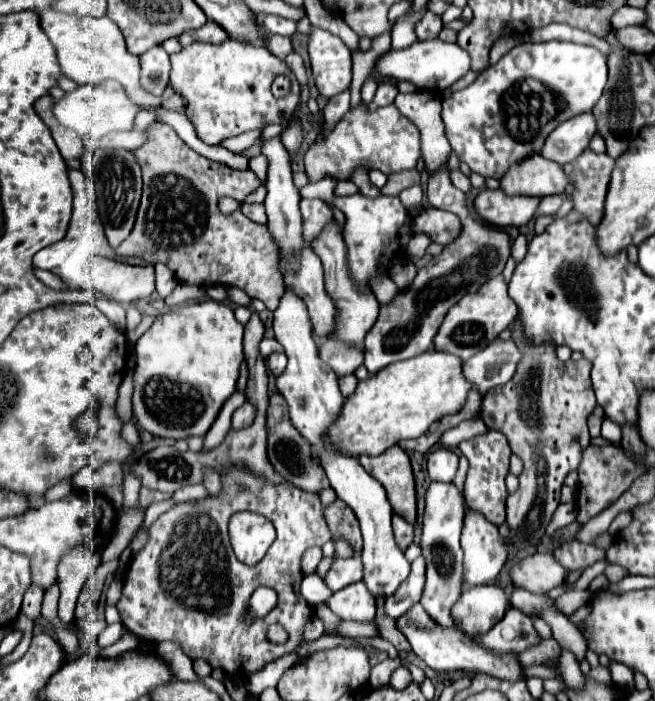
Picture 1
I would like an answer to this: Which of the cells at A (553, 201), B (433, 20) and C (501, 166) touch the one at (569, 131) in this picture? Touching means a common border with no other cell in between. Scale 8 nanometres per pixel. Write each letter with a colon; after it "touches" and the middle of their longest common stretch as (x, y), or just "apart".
A: apart
B: apart
C: touches (560, 124)

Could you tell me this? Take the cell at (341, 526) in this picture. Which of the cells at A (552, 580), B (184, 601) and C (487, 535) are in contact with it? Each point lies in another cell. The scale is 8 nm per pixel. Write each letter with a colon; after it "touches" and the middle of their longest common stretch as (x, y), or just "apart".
A: apart
B: touches (327, 523)
C: apart

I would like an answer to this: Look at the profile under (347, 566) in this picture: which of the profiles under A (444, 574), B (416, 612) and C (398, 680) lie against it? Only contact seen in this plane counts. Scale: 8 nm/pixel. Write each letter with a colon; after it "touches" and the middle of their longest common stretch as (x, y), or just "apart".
A: apart
B: apart
C: apart

